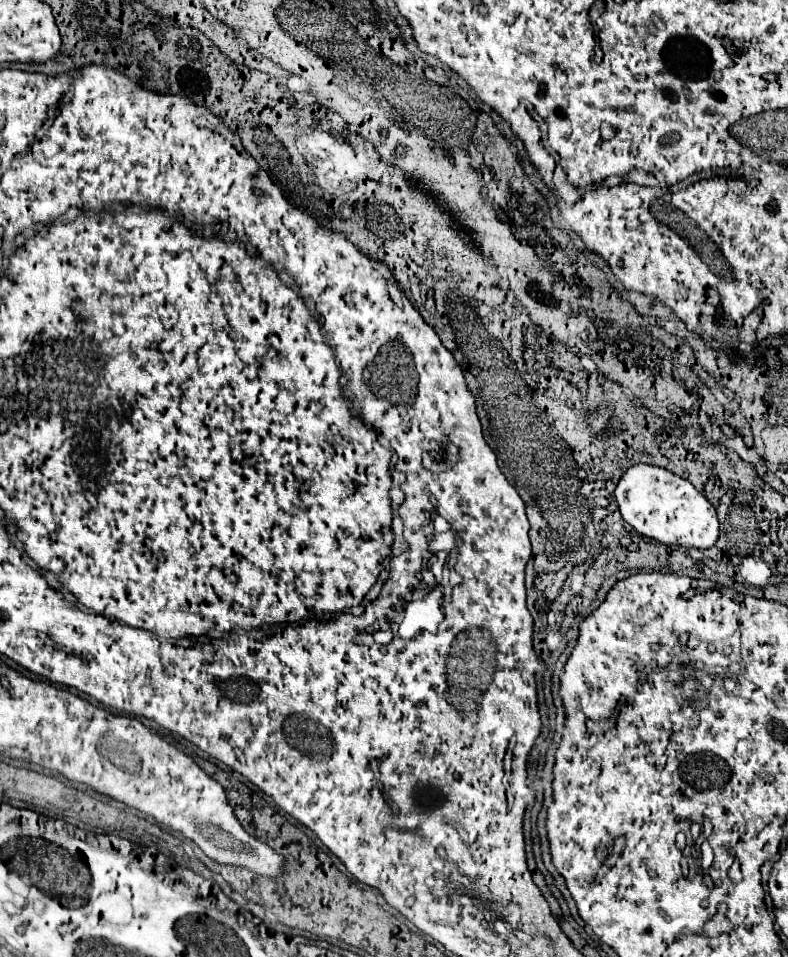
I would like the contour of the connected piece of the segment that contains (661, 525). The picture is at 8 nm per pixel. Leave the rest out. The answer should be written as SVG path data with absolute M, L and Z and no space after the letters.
M634 465L624 471L614 491L622 517L644 537L656 539L664 545L682 545L696 549L710 549L718 539L716 509L694 485L666 469L654 465Z

